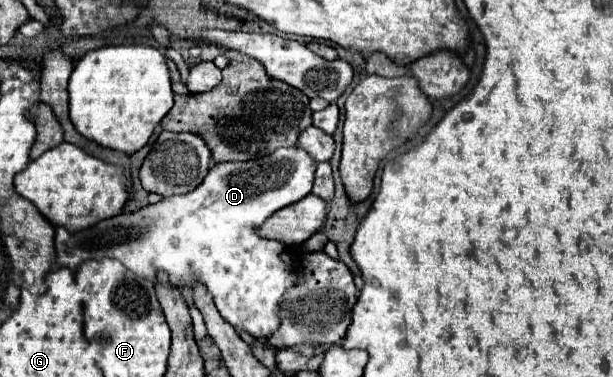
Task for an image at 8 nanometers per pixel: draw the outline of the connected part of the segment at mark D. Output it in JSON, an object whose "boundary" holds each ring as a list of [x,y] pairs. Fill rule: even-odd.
{"boundary":[[[283,147],[269,157],[245,161],[245,163],[219,163],[215,165],[205,181],[187,195],[165,197],[155,205],[147,205],[135,213],[121,213],[117,217],[105,219],[91,229],[69,233],[63,227],[55,231],[57,265],[75,269],[85,259],[111,257],[129,267],[135,275],[155,281],[157,271],[163,269],[169,275],[171,285],[191,287],[197,281],[207,287],[213,295],[215,305],[223,319],[227,319],[237,331],[245,329],[257,339],[265,339],[279,327],[279,303],[283,293],[301,279],[299,269],[291,269],[295,263],[281,261],[285,245],[279,241],[267,241],[257,235],[257,227],[271,217],[275,211],[303,199],[311,193],[317,161],[301,147]]]}

